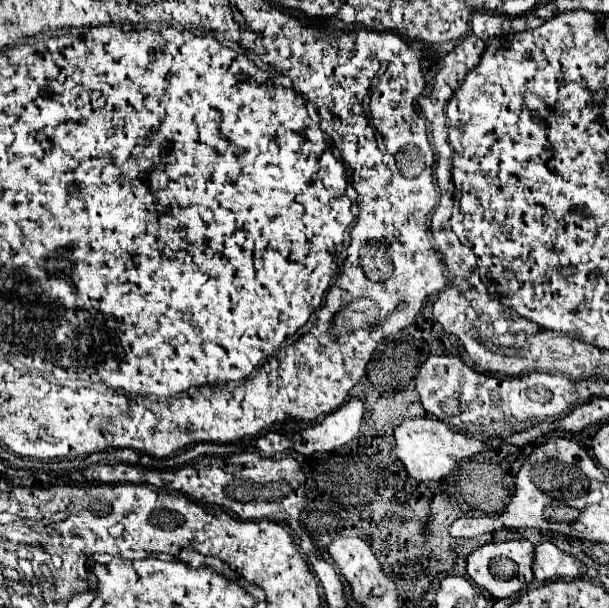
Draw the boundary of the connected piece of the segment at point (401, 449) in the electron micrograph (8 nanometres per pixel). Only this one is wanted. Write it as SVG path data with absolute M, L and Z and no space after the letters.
M436 417L408 419L400 423L394 431L394 453L404 465L406 473L416 481L440 481L448 473L452 473L462 461L468 461L480 451L484 451L482 441L452 431L446 423L442 423Z

